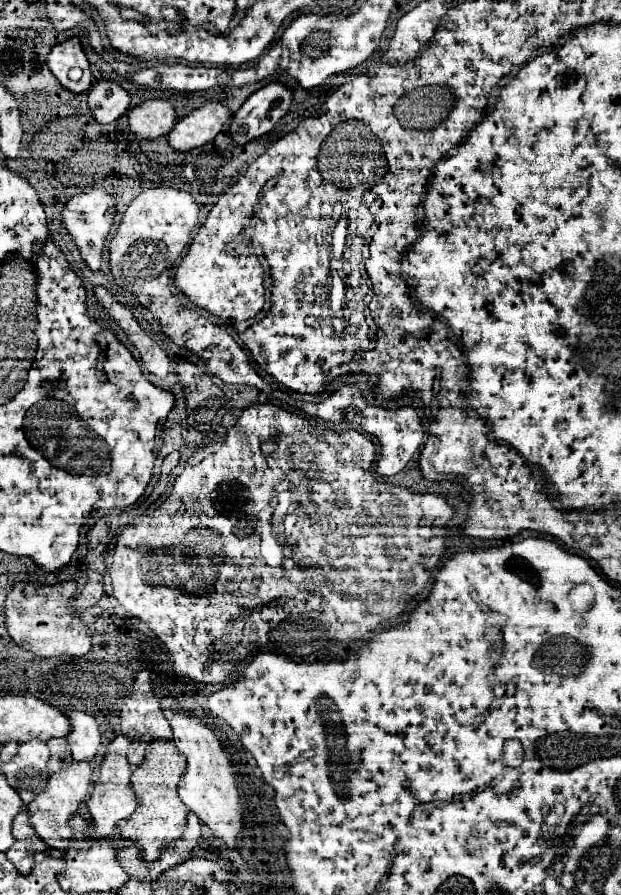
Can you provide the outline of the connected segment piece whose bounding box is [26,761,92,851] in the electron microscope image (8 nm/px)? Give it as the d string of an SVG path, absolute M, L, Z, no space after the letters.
M74 761L68 769L50 773L50 779L48 779L44 791L40 795L36 795L30 805L26 805L26 811L30 813L30 825L34 827L36 835L40 839L44 839L44 843L50 849L64 851L64 847L68 847L68 843L72 839L72 829L68 827L68 819L76 813L80 803L84 803L88 799L90 789L92 789L90 775L92 775L92 769L88 763Z

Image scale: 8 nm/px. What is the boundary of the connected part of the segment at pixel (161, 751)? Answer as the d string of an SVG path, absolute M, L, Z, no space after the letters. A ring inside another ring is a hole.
M157 740L150 743L142 765L132 771L130 787L136 793L138 807L136 811L118 823L122 837L134 841L140 851L146 851L146 859L158 859L164 845L178 839L178 829L184 829L188 809L178 797L178 781L184 775L184 755L178 751L172 741Z

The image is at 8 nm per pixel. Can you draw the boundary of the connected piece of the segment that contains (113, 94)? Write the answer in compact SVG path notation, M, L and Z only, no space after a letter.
M102 79L88 91L88 107L96 123L108 125L128 111L130 95L118 83Z

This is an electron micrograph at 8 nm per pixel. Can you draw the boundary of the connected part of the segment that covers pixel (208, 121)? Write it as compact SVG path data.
M208 103L182 117L168 133L168 143L178 153L204 147L224 129L230 117L230 111L222 103Z

